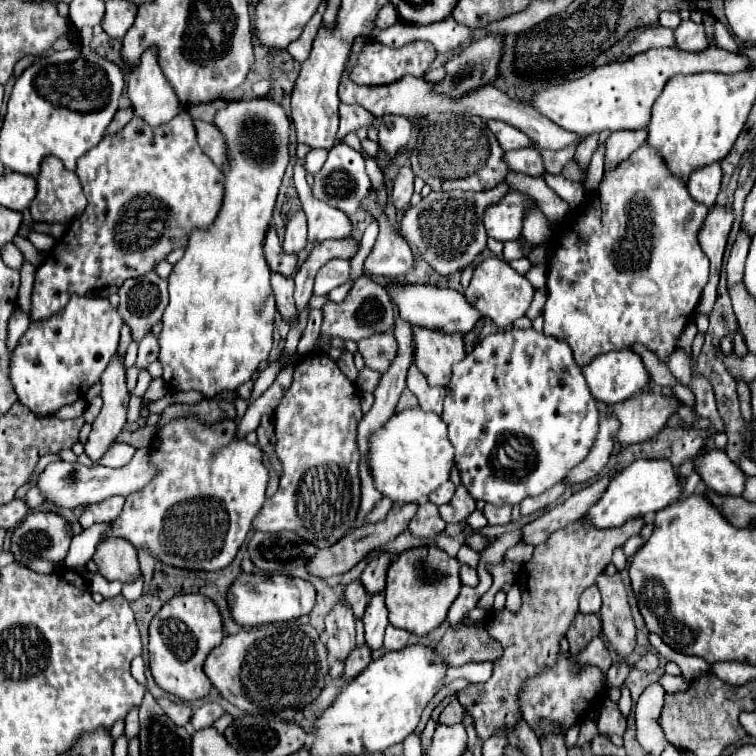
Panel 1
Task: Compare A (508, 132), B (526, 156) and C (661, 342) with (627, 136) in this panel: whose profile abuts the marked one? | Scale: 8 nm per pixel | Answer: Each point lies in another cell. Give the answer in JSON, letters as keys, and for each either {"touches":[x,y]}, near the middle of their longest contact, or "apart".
{"A":"apart","B":"apart","C":{"touches":[626,157]}}

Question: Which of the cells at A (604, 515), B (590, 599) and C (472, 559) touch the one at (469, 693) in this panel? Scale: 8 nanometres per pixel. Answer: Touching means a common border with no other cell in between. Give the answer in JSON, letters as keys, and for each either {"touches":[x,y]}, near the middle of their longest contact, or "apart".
{"A":{"touches":[618,525]},"B":{"touches":[580,595]},"C":"apart"}

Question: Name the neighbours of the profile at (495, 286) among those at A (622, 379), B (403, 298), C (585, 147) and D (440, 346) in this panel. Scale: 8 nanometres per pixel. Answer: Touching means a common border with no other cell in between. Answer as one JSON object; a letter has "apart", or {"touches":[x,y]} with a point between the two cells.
{"A":"apart","B":{"touches":[472,305]},"C":"apart","D":"apart"}

